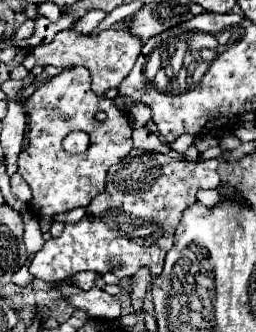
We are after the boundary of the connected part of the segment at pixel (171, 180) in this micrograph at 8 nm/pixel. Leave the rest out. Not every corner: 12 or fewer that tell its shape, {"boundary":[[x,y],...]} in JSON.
{"boundary":[[133,149],[29,273],[163,269],[181,213],[230,151]]}

